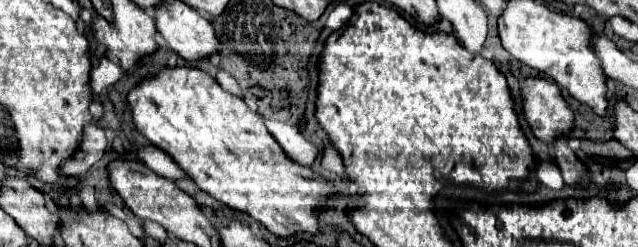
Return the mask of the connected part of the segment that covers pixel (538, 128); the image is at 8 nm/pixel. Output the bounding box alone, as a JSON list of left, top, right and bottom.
[521,77,573,143]

